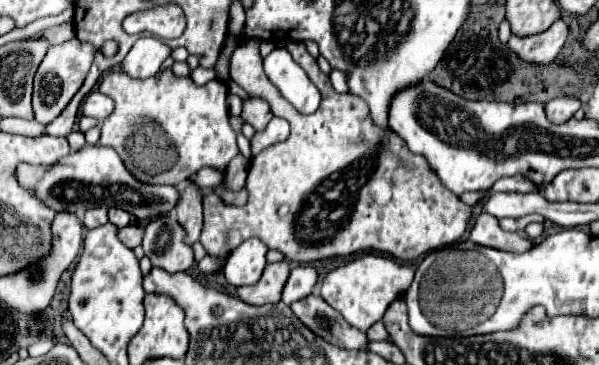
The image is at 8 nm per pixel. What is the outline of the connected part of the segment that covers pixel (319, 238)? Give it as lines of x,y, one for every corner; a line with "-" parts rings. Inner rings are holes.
257,39
244,40
236,47
230,59
230,79
238,83
250,97
264,99
276,117
288,119
290,137
282,143
270,145
252,159
246,181
248,203
244,207
226,205
222,199
216,199
214,193
204,195
204,229
200,235
200,243
208,253
226,255
242,241
258,237
270,249
282,251
288,261
296,263
346,257
356,251
378,251
402,263
408,263
418,259
420,255
456,243
466,233
472,217
472,207
462,203
458,195
450,193
450,189
446,189
442,181
438,181
434,169
426,165
426,159
406,149
406,141
402,141
398,133
390,129
378,129
378,125
370,121
370,111
366,109
366,103
360,101
362,97
354,97
352,93
336,93
330,85
328,75
318,69
316,59
306,51
306,45
302,41
290,41
288,49
294,61
306,71
306,75
322,95
322,103
312,115
298,113
286,99
282,99
280,91
271,84
264,72
259,47
260,41
-
378,181
390,185
390,199
386,203
378,203
376,199
374,185

